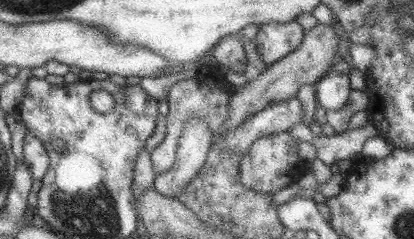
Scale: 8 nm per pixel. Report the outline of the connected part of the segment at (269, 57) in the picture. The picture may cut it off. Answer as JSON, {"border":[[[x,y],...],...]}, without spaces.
{"border":[[[296,20],[288,23],[267,23],[258,27],[253,43],[261,61],[268,66],[299,47],[304,33]]]}

